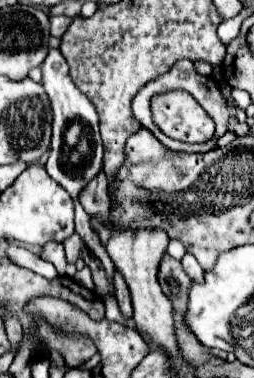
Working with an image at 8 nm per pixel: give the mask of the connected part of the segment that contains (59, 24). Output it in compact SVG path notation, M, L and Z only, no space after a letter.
M51 16L51 36L61 38L71 24L71 18L67 16Z

